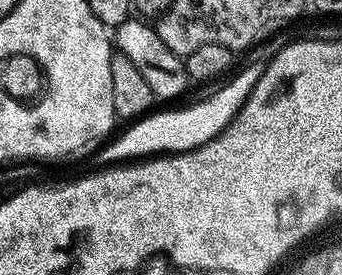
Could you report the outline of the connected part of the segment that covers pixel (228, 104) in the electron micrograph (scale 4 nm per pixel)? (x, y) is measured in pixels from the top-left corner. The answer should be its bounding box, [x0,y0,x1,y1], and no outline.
[94,32,292,167]

